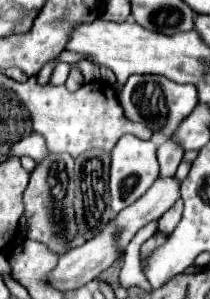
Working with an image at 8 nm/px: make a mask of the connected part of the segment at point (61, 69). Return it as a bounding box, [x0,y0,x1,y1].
[50,62,70,86]

